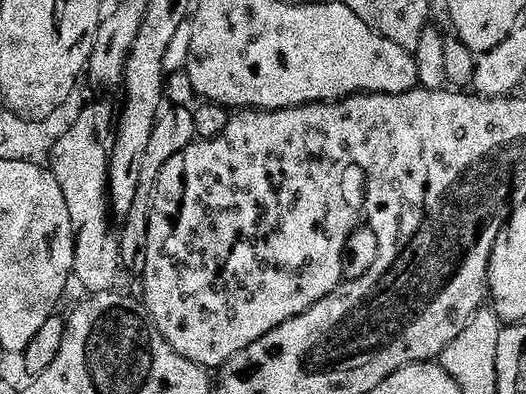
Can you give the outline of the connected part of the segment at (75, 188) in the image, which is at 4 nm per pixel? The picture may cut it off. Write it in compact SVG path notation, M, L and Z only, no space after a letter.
M102 104L85 106L78 121L54 145L50 156L50 169L62 185L66 197L66 209L70 209L70 221L76 234L76 256L74 257L75 282L80 282L88 293L108 293L113 290L116 278L122 272L120 261L120 240L113 229L108 205L108 156L109 144L104 143L104 134L114 127L114 111Z

